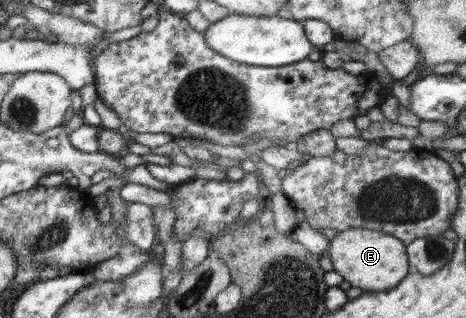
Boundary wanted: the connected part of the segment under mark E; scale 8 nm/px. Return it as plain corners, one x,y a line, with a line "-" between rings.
348,228
337,232
326,253
331,257
333,271
339,272
352,287
381,292
397,287
412,271
406,244
396,236
365,228

